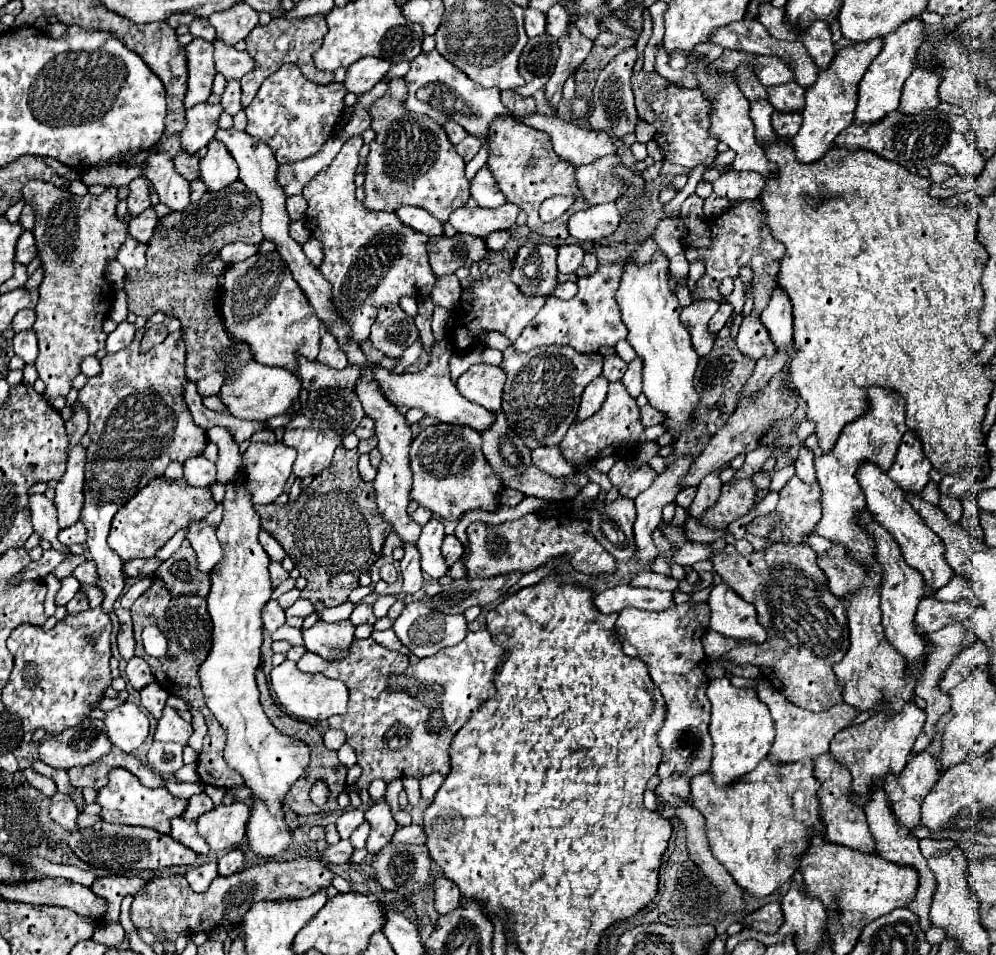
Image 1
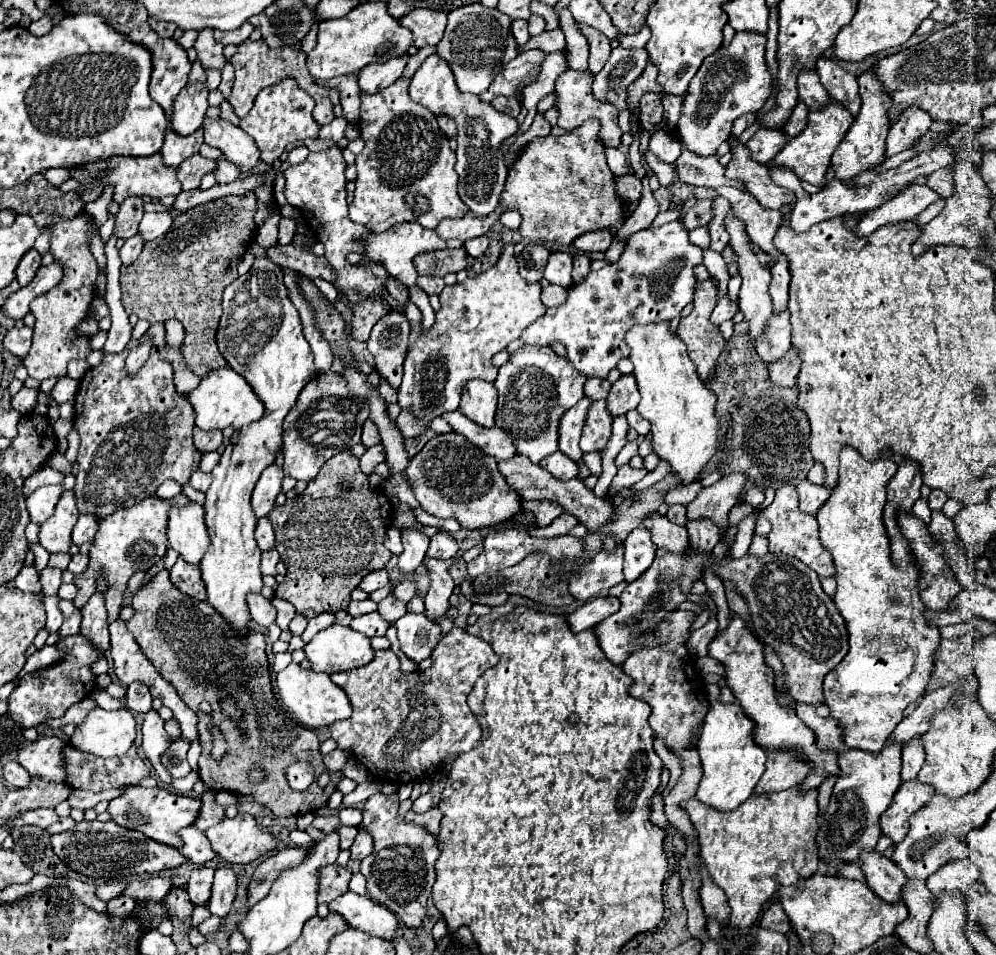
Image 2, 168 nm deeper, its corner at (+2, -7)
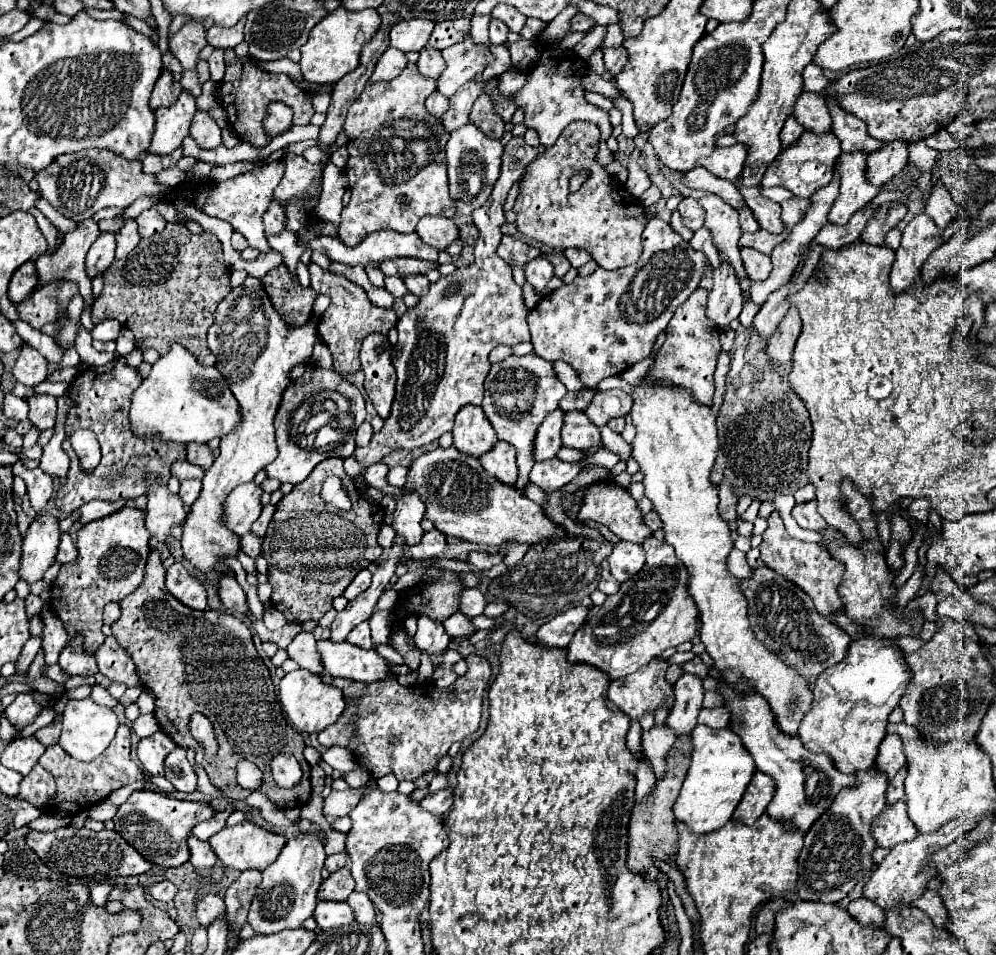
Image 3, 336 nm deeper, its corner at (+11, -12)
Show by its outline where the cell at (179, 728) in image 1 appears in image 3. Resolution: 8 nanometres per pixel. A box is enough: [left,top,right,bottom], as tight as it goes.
[133,714,159,738]

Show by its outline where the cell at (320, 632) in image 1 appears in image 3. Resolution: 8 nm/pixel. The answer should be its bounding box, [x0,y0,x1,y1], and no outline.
[317,640,391,682]

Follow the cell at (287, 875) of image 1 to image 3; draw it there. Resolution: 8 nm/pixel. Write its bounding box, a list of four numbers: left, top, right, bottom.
[317,868,355,902]

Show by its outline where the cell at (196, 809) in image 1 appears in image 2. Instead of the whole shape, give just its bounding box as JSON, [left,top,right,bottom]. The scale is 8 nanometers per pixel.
[194,791,224,831]

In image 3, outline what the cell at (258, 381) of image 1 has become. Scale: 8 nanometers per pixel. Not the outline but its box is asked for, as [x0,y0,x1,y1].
[129,344,239,444]

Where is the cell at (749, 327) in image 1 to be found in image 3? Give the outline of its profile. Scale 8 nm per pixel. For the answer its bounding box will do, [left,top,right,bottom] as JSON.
[699,194,745,276]

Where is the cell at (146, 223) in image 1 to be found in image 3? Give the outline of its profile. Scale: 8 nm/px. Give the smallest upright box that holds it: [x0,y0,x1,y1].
[135,208,167,238]

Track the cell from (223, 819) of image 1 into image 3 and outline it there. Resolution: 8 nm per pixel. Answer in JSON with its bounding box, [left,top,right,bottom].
[209,820,287,872]

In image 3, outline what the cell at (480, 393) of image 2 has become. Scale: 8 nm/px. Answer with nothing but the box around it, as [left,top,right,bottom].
[451,406,497,458]

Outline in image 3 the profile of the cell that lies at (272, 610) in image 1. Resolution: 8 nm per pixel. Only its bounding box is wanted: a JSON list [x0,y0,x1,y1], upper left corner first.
[217,576,247,614]

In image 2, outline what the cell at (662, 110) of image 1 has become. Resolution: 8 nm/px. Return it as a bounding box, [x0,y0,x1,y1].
[676,141,742,187]

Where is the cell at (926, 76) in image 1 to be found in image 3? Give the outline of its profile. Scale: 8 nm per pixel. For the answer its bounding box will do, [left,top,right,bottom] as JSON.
[865,142,907,186]

